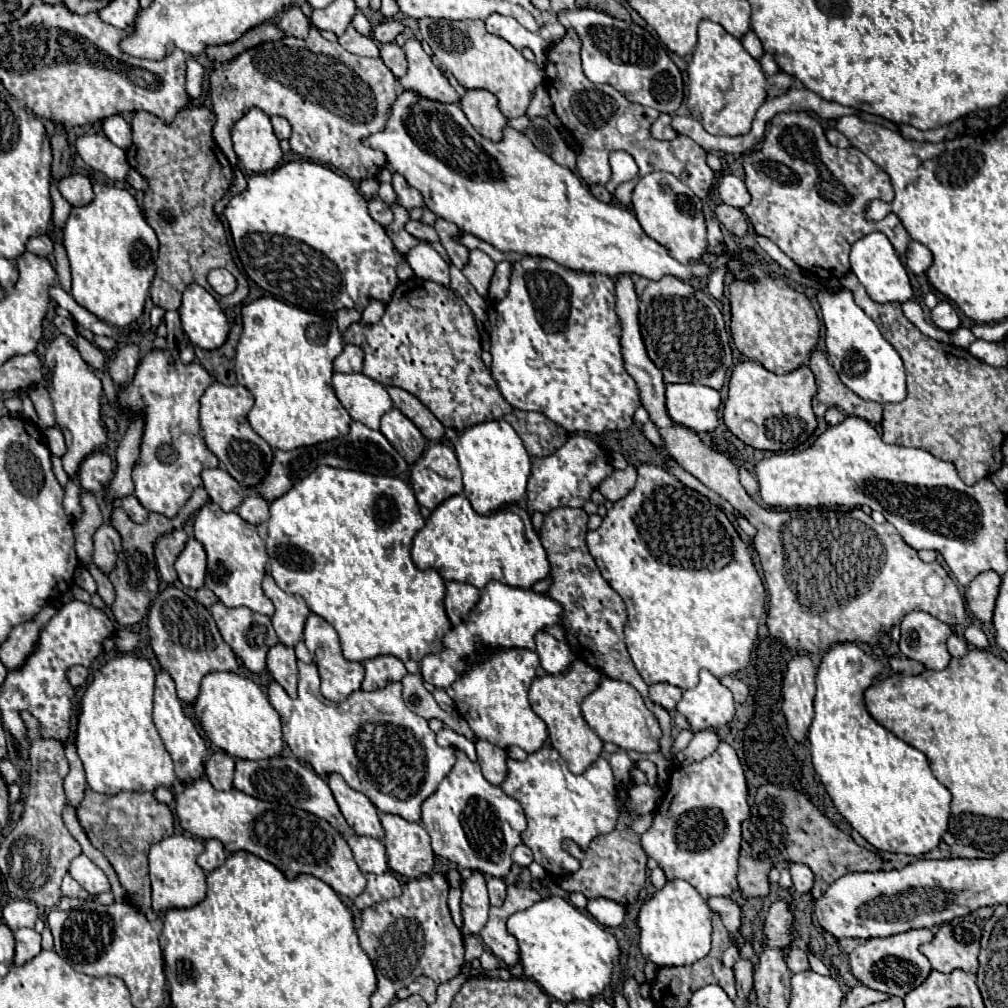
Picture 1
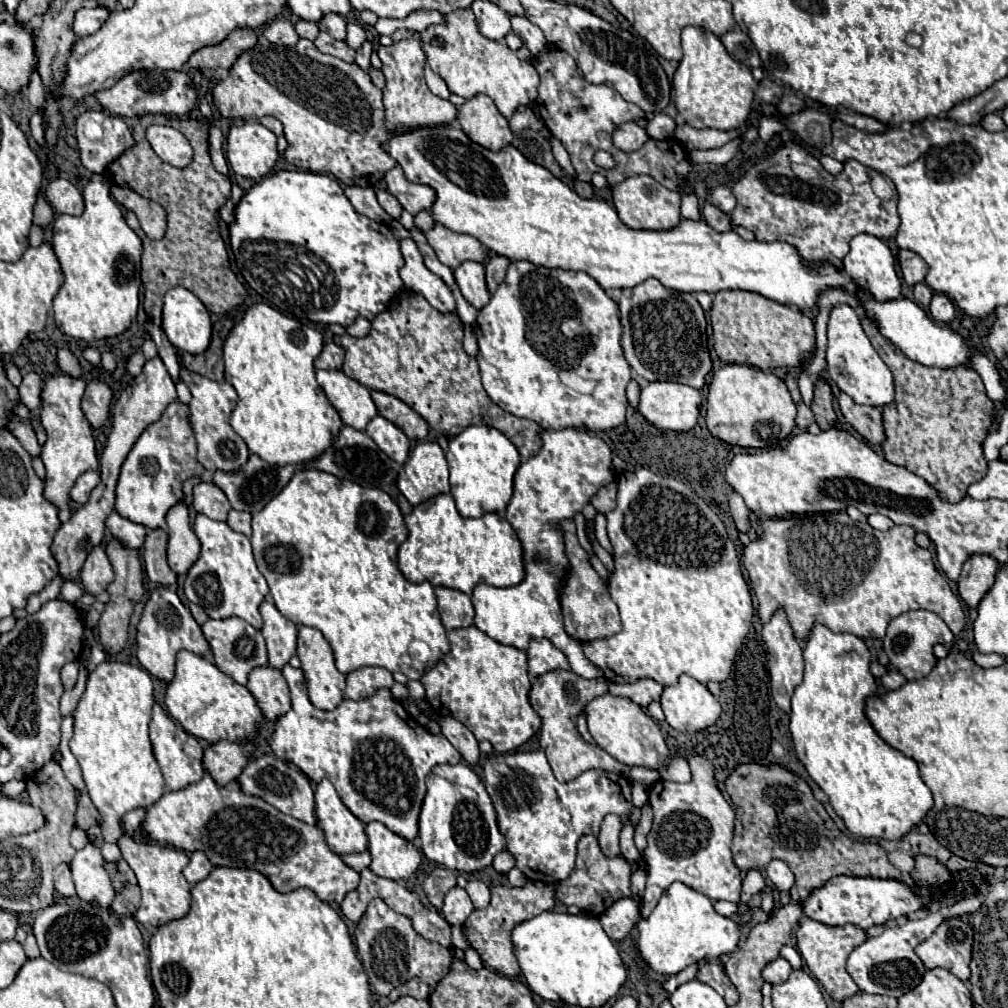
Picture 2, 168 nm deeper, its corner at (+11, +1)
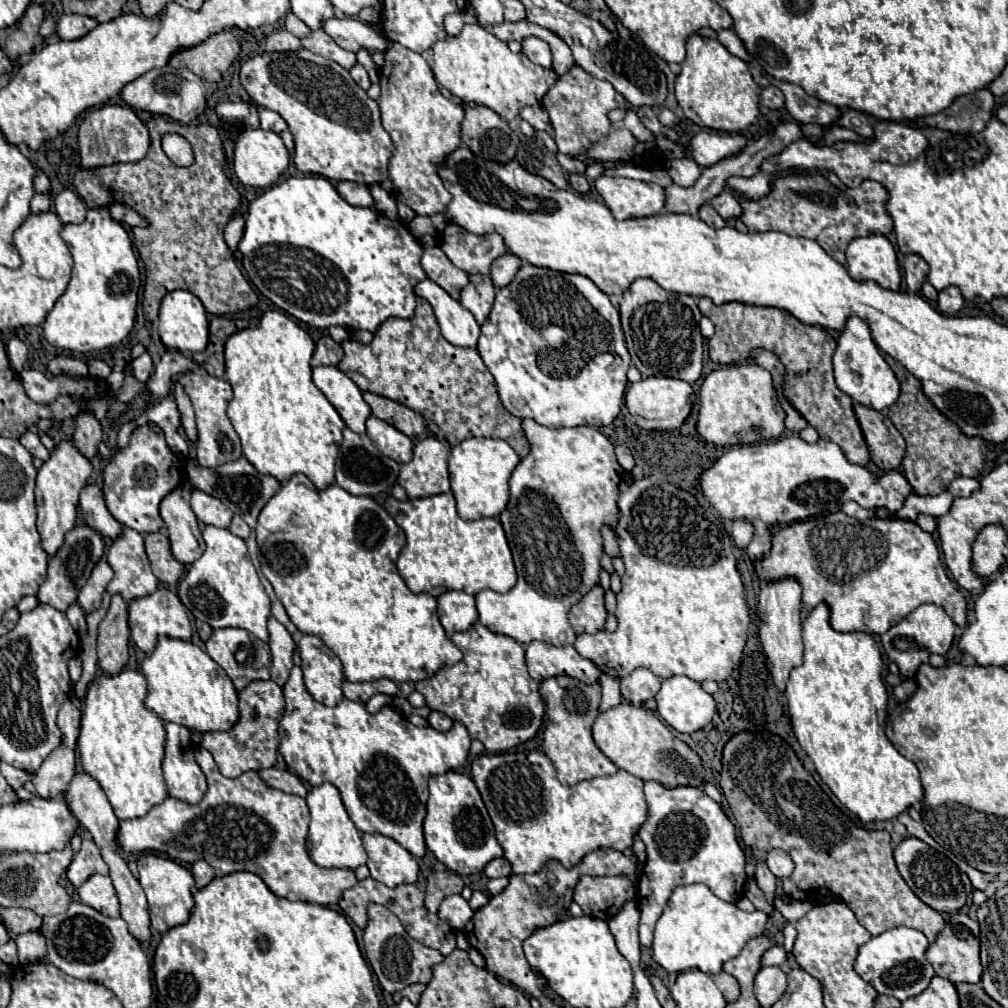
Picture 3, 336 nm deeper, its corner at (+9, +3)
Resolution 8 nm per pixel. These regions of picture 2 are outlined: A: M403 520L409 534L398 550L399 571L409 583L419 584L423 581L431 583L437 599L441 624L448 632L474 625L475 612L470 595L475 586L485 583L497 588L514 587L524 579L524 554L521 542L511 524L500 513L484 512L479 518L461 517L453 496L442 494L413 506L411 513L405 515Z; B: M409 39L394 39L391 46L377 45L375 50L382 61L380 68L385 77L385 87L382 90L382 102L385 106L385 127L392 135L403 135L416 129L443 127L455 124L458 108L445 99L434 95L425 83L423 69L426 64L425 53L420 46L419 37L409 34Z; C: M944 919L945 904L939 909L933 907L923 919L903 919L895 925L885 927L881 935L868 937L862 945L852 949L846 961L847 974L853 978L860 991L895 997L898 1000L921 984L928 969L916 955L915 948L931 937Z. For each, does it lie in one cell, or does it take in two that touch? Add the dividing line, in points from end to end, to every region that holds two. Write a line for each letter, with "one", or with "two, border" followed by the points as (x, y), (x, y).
A: two, border (433, 587), (448, 586), (469, 595)
B: one
C: one

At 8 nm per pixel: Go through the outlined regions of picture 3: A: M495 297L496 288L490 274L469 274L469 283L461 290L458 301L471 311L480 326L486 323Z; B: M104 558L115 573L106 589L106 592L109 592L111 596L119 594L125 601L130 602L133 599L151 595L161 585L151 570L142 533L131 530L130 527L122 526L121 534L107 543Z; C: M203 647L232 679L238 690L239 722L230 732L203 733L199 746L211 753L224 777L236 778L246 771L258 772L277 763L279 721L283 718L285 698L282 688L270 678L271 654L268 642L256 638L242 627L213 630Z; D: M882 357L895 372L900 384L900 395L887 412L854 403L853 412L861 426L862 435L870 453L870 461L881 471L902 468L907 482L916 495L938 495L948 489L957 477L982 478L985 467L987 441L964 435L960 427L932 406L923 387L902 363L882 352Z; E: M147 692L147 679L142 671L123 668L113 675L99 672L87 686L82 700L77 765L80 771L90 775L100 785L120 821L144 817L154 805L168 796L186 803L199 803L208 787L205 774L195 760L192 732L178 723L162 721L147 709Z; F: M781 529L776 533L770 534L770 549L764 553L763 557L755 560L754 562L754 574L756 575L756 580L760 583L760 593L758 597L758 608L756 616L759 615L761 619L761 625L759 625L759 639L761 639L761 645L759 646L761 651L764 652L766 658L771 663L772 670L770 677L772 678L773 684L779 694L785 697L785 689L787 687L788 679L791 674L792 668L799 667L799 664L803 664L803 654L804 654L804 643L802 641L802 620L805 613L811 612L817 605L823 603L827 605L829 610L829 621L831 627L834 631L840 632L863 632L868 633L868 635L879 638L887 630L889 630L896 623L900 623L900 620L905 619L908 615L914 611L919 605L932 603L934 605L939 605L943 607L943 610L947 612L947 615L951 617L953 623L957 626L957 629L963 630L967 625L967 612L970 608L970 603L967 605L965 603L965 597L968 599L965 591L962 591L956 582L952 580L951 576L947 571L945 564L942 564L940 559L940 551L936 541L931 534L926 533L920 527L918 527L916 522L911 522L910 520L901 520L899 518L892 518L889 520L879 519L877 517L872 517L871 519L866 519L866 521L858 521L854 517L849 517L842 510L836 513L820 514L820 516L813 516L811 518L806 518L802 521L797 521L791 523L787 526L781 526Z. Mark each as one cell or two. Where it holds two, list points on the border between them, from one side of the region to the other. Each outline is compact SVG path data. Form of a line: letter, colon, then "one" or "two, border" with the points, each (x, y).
A: one
B: one
C: two, border (269, 678), (256, 679), (238, 690)
D: two, border (887, 412), (887, 417), (905, 443), (900, 467)
E: two, border (162, 721), (164, 742), (161, 771), (168, 795)
F: two, border (760, 586), (779, 578), (794, 578), (800, 584), (799, 609), (803, 613)

